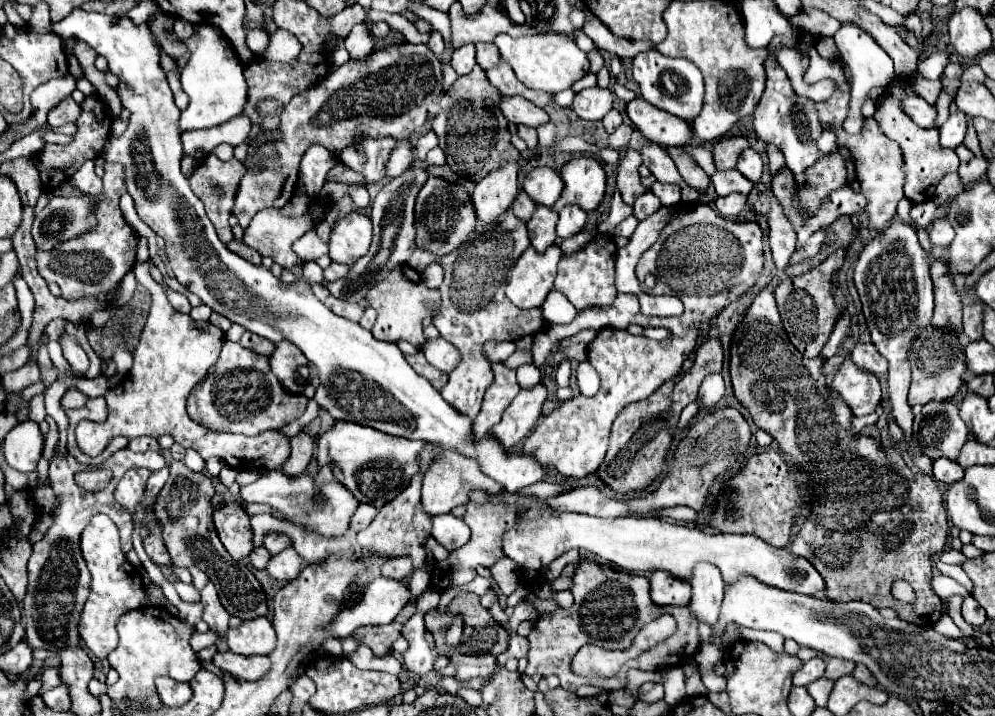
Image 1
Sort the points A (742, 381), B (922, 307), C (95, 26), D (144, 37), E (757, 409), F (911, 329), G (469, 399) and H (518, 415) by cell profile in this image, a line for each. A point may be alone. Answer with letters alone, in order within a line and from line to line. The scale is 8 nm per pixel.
A E
B F
C D
G
H

